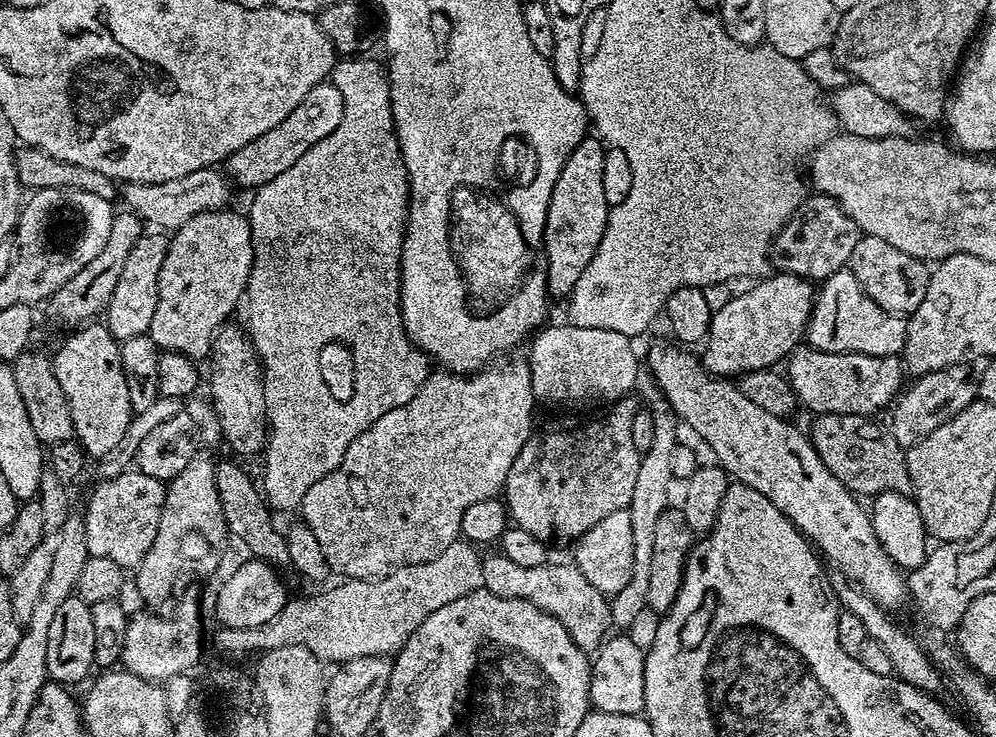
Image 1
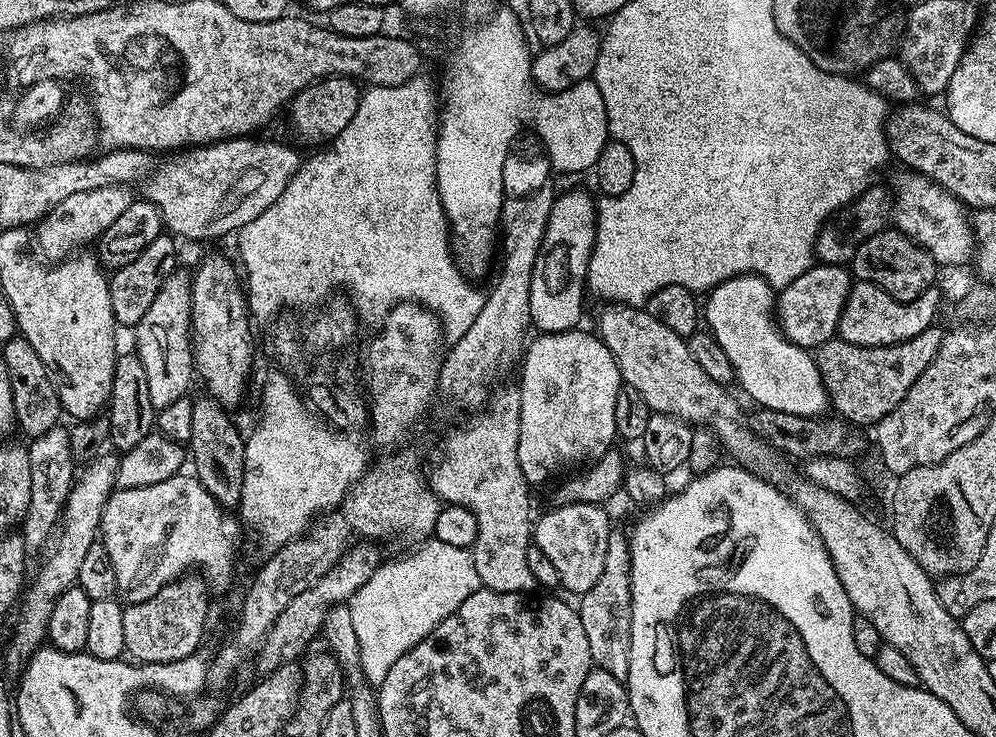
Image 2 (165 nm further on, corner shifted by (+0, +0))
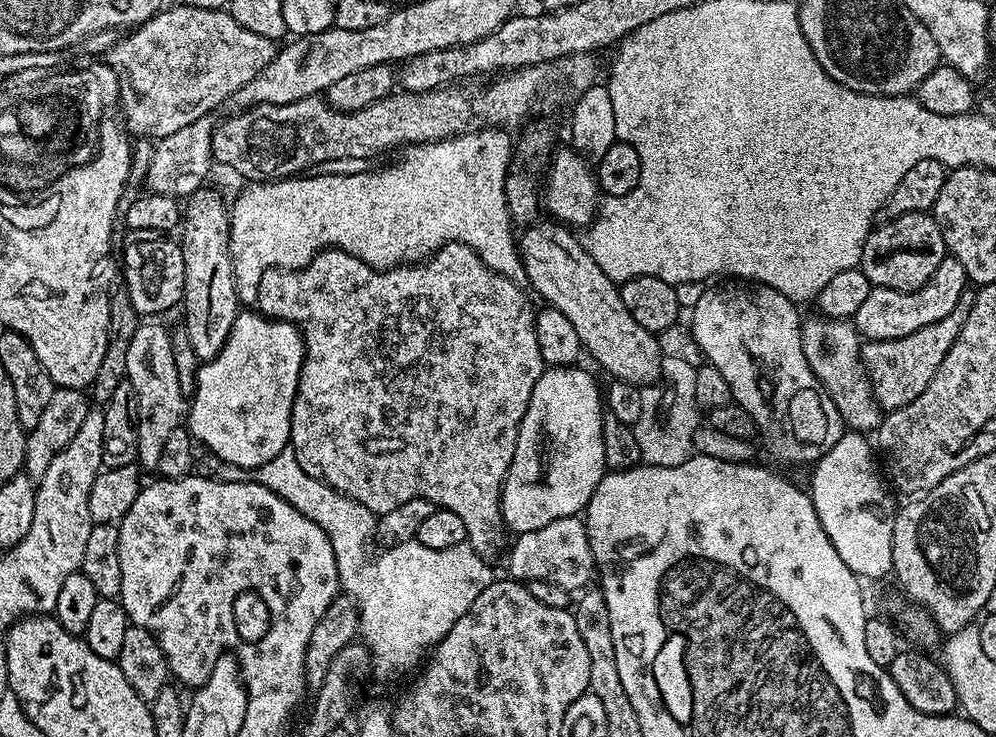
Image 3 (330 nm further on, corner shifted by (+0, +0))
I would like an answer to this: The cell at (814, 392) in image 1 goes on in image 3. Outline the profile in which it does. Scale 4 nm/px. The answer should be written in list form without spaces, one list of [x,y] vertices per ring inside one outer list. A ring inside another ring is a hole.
[[[966,290],[962,298],[958,298],[958,306],[954,306],[954,310],[946,314],[946,318],[938,318],[938,322],[930,322],[930,326],[914,330],[914,334],[893,340],[869,340],[861,347],[860,358],[868,372],[872,393],[876,395],[881,409],[906,406],[914,402],[914,398],[918,398],[918,394],[922,394],[926,386],[930,386],[930,378],[934,378],[938,366],[942,366],[942,358],[946,358],[950,346],[954,346],[954,338],[958,338],[962,325],[970,315],[970,306],[974,306],[975,297],[975,291]]]

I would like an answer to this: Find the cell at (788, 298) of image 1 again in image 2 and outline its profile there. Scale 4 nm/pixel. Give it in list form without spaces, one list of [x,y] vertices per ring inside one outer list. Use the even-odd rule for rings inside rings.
[[[817,263],[806,274],[794,278],[790,286],[779,289],[776,319],[784,336],[799,348],[815,350],[833,339],[840,326],[840,315],[848,301],[854,277],[847,267],[839,264]]]

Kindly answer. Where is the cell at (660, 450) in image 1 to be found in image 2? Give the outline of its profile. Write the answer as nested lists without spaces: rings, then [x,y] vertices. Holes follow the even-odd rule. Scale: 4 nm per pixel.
[[[620,534],[612,535],[606,550],[606,566],[602,566],[598,582],[594,582],[594,586],[590,586],[590,590],[579,597],[578,603],[582,627],[586,629],[586,639],[590,641],[593,665],[622,681],[627,681],[630,670],[631,561],[627,539],[623,535],[620,537]]]

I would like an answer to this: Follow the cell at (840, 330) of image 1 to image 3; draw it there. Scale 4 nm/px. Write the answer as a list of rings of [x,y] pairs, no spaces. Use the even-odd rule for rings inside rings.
[[[945,255],[938,270],[934,270],[930,282],[926,282],[926,286],[918,290],[899,292],[889,288],[872,287],[854,317],[856,330],[865,341],[893,340],[906,334],[914,334],[914,330],[922,330],[922,326],[930,326],[930,322],[946,318],[946,314],[950,314],[950,310],[958,306],[958,298],[962,298],[969,284],[966,270],[962,270],[962,262],[958,262],[958,258]]]

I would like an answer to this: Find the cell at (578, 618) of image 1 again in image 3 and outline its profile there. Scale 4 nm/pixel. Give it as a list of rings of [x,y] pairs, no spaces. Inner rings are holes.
[[[447,244],[432,253],[427,260],[413,262],[411,264],[401,264],[398,268],[389,268],[381,270],[372,268],[366,262],[362,262],[358,258],[354,258],[348,252],[344,252],[341,248],[325,248],[323,252],[318,253],[305,268],[271,268],[262,274],[262,282],[258,282],[258,290],[256,291],[255,307],[259,309],[265,316],[271,316],[273,320],[285,320],[291,324],[295,324],[300,330],[300,335],[304,338],[304,365],[300,371],[300,381],[296,387],[296,397],[294,398],[294,406],[292,407],[292,439],[290,447],[295,452],[296,457],[300,459],[300,465],[308,469],[309,472],[318,473],[319,479],[325,484],[331,486],[336,492],[340,492],[344,496],[350,497],[354,502],[358,502],[362,506],[366,506],[371,512],[383,514],[402,506],[403,503],[410,502],[411,499],[428,499],[430,503],[436,505],[437,508],[445,508],[446,510],[454,510],[454,514],[458,514],[458,518],[462,518],[463,524],[466,525],[466,534],[468,535],[467,543],[481,554],[489,554],[504,540],[504,532],[506,533],[506,525],[503,518],[503,506],[501,500],[503,498],[504,479],[508,477],[510,470],[510,462],[514,458],[514,450],[516,449],[516,434],[519,429],[522,418],[526,414],[526,410],[530,406],[530,394],[534,394],[534,382],[538,382],[538,378],[545,370],[545,362],[542,358],[542,350],[538,346],[538,334],[536,333],[536,313],[537,309],[532,308],[532,304],[528,301],[529,293],[525,291],[519,284],[510,282],[510,278],[506,278],[502,274],[498,274],[494,270],[490,270],[490,266],[486,266],[486,262],[482,262],[482,258],[478,258],[478,254],[474,250],[470,250],[470,246],[465,244]]]

